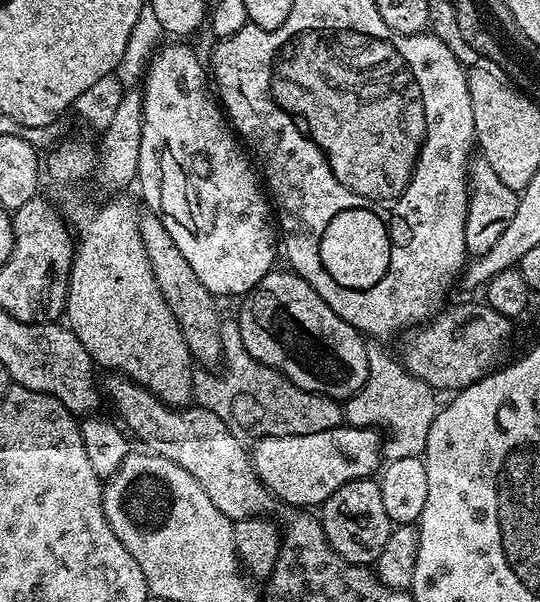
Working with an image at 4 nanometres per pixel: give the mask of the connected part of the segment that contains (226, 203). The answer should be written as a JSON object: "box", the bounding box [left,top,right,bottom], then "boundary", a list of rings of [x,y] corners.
{"box":[136,43,276,298],"boundary":[[[163,43],[146,65],[144,83],[140,88],[143,96],[143,132],[140,134],[136,184],[142,187],[145,207],[164,224],[200,282],[215,297],[242,298],[246,293],[253,292],[275,267],[276,224],[272,219],[272,204],[260,183],[255,165],[246,161],[247,153],[240,147],[208,83],[207,65],[205,68],[201,58],[186,44],[189,43]]]}

